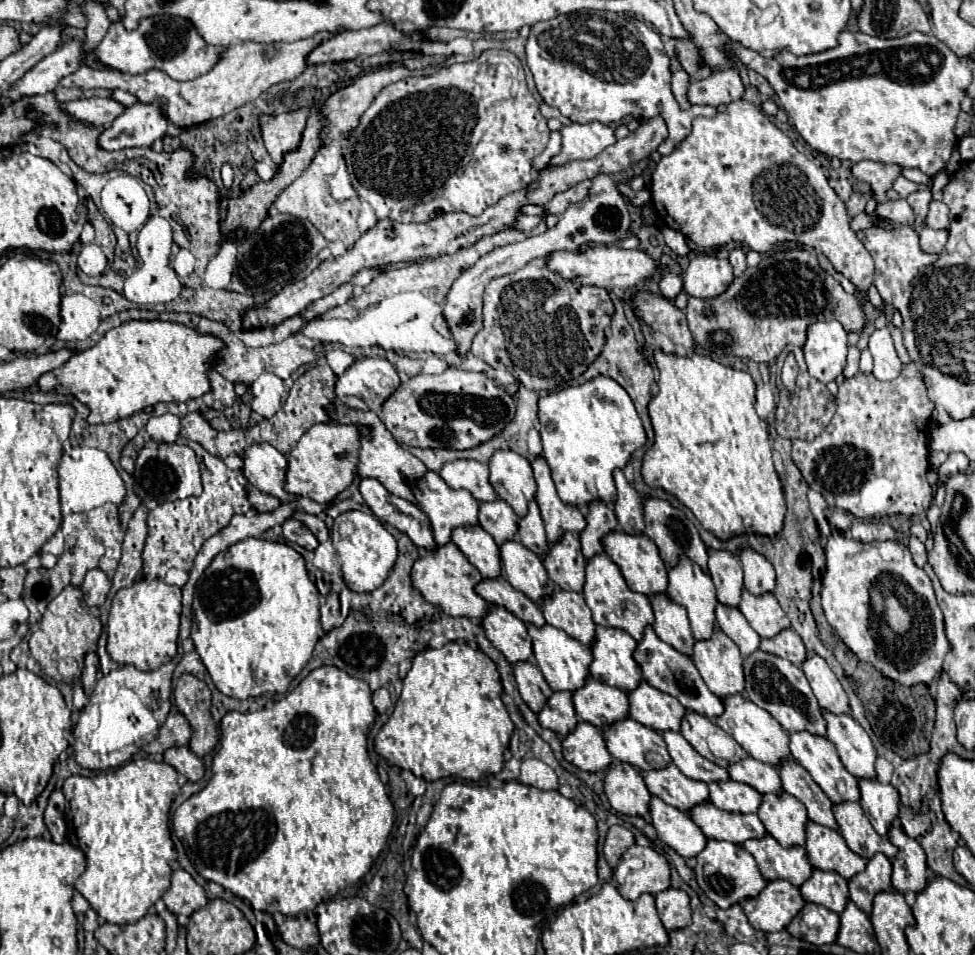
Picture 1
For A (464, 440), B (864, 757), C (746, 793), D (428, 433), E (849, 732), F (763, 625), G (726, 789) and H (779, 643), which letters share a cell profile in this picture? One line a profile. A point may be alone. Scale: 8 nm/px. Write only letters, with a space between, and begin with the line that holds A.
A D
B E
C G
F
H

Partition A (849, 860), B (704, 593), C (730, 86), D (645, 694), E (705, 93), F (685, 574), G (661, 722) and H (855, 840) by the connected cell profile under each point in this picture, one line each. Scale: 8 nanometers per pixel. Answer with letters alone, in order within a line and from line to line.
A
B F
C E
D G
H

